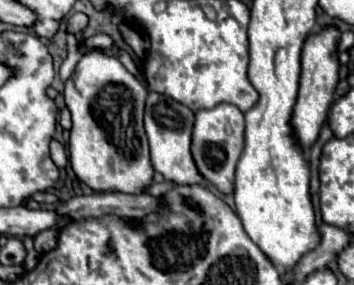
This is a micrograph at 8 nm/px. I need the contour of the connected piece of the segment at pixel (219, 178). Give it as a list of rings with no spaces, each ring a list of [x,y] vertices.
[[[219,104],[211,110],[195,112],[195,128],[193,128],[193,158],[201,174],[213,182],[221,192],[229,192],[233,188],[235,166],[245,148],[245,120],[243,112],[233,104]]]

